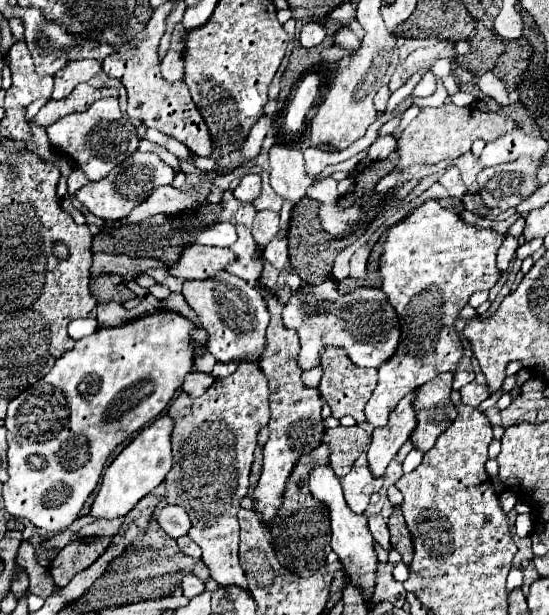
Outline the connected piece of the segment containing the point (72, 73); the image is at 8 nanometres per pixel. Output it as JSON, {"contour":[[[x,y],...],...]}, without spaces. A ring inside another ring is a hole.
{"contour":[[[79,60],[71,62],[63,70],[55,72],[55,90],[53,90],[53,100],[61,100],[73,92],[73,88],[81,82],[91,80],[97,72],[101,72],[101,64],[97,60]]]}

